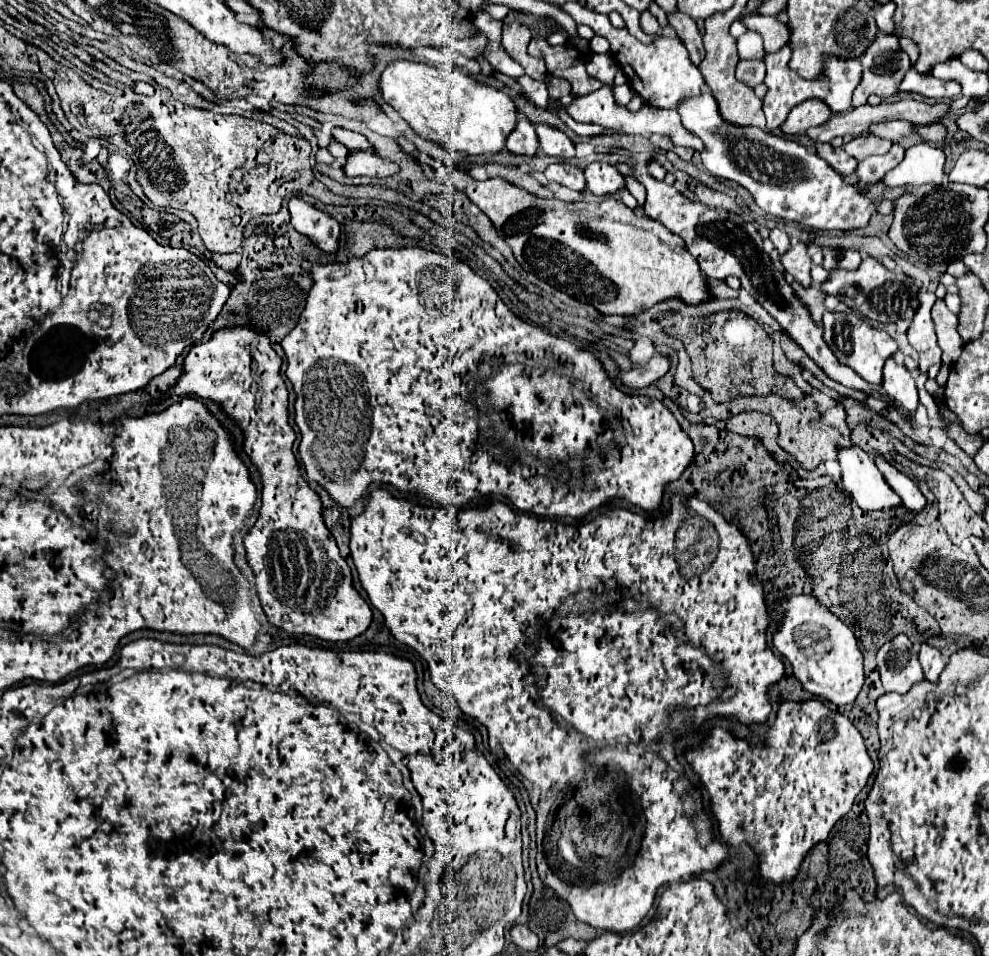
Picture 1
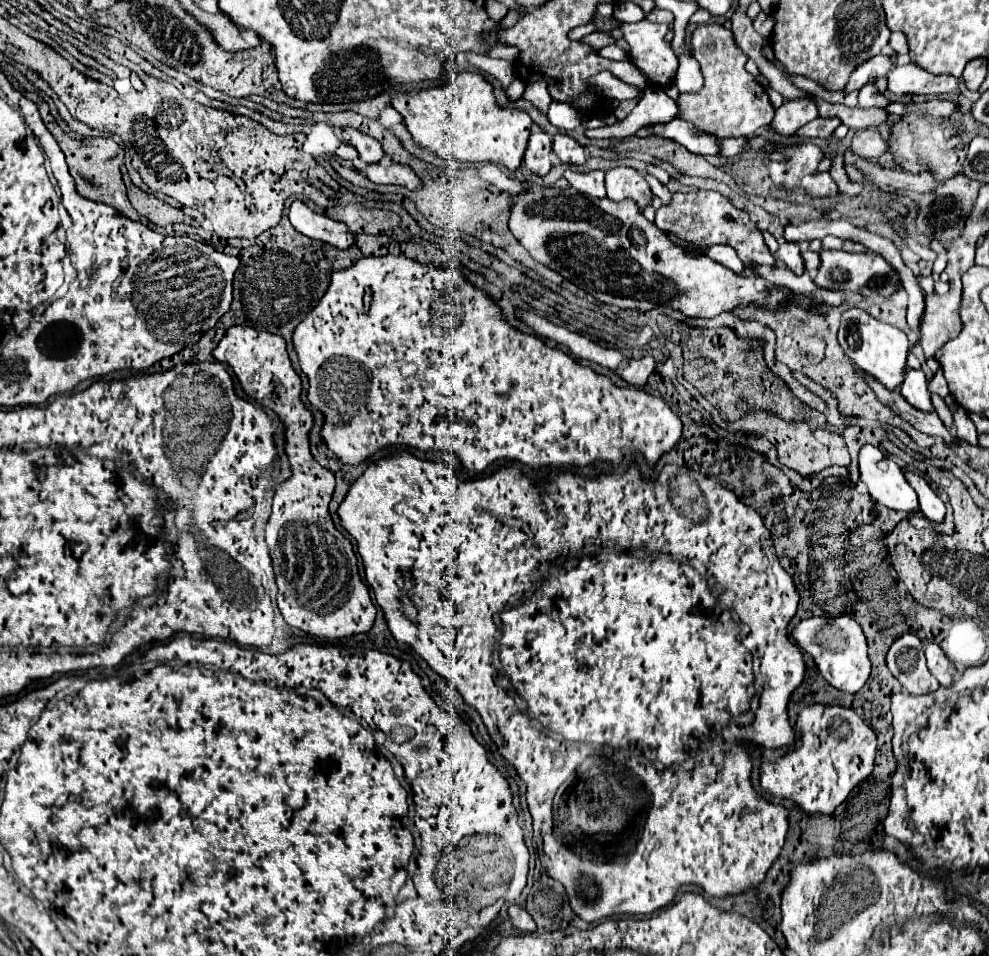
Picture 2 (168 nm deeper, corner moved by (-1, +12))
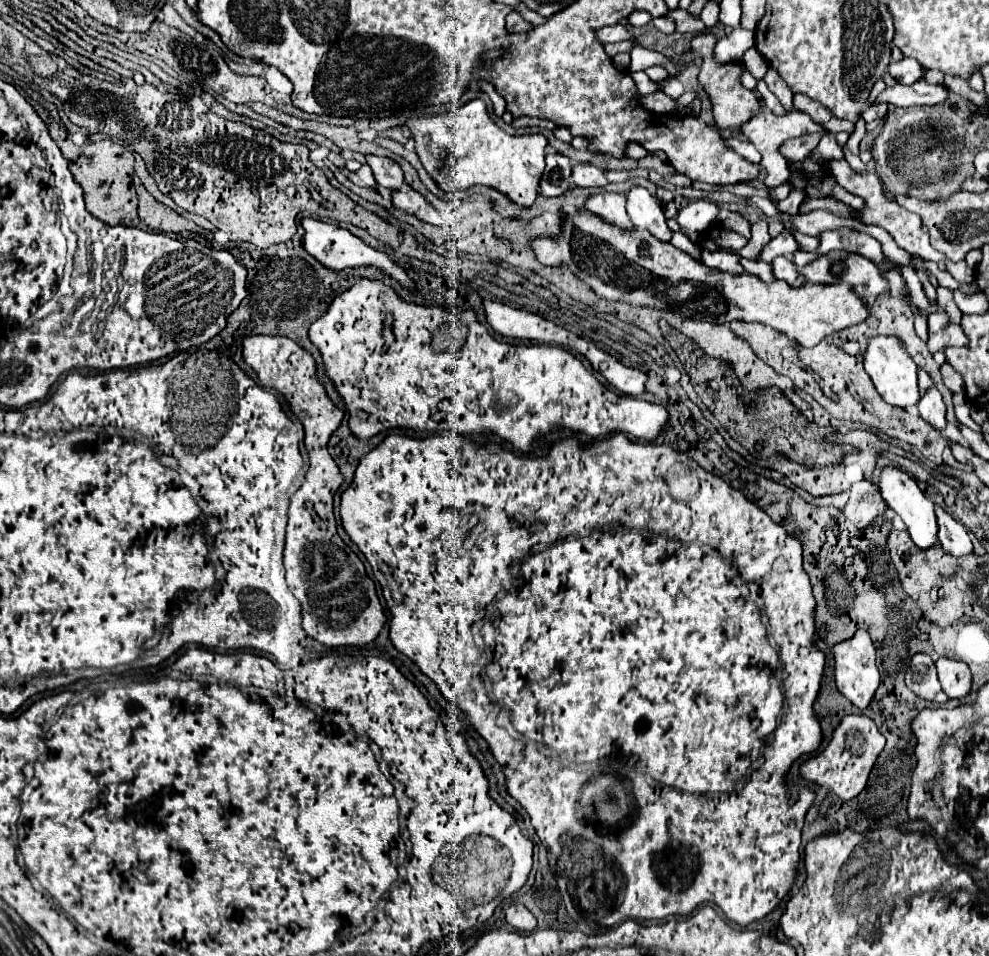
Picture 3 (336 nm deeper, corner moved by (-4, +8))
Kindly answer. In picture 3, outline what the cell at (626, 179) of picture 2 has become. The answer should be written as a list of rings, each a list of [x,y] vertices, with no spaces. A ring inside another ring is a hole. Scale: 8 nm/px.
[[[634,187],[626,195],[626,209],[628,209],[632,223],[638,229],[650,231],[656,239],[660,239],[664,243],[668,243],[672,239],[672,231],[666,225],[660,203],[644,187]]]

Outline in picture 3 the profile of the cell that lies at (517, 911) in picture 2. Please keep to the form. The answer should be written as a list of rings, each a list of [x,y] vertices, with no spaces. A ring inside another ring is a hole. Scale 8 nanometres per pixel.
[[[514,903],[506,909],[506,921],[518,931],[534,931],[536,929],[536,917],[520,903]]]

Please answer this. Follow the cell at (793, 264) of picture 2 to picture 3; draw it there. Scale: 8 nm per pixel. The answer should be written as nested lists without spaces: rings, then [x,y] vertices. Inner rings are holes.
[[[776,257],[772,261],[772,273],[774,273],[774,279],[782,279],[782,281],[788,281],[790,285],[794,287],[802,287],[804,285],[804,277],[798,273],[796,265],[786,259],[786,257]]]

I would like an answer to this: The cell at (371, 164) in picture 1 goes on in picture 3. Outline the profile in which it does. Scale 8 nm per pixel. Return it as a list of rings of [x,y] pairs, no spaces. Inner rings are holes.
[[[394,191],[392,193],[392,203],[396,209],[418,217],[424,223],[430,225],[440,225],[440,215],[438,211],[418,193],[418,191]]]

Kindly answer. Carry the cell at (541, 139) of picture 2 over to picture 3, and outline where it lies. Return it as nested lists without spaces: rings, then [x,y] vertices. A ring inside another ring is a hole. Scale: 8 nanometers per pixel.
[[[560,153],[546,155],[546,171],[542,175],[540,193],[544,197],[560,197],[572,189],[572,161]]]

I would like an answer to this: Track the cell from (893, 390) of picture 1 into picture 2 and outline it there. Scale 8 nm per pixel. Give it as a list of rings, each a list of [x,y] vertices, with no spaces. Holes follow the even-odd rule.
[[[907,369],[907,373],[903,373],[903,375],[905,377],[903,377],[903,385],[899,385],[899,393],[907,399],[907,403],[911,403],[913,407],[917,407],[921,411],[933,411],[925,373]]]

